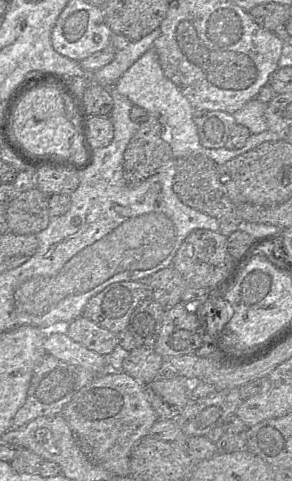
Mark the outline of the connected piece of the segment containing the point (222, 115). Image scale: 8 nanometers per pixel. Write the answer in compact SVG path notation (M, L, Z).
M194 110L193 121L203 148L217 149L225 146L235 126L233 115L224 111Z

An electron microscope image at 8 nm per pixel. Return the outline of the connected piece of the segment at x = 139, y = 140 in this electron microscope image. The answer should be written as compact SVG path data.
M148 115L124 152L124 178L130 185L139 185L172 158L171 147L163 139L162 125L155 116Z

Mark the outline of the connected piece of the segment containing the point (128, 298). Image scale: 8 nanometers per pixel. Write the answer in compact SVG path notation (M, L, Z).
M144 281L110 284L89 299L82 315L114 334L127 329L136 306L148 297Z

